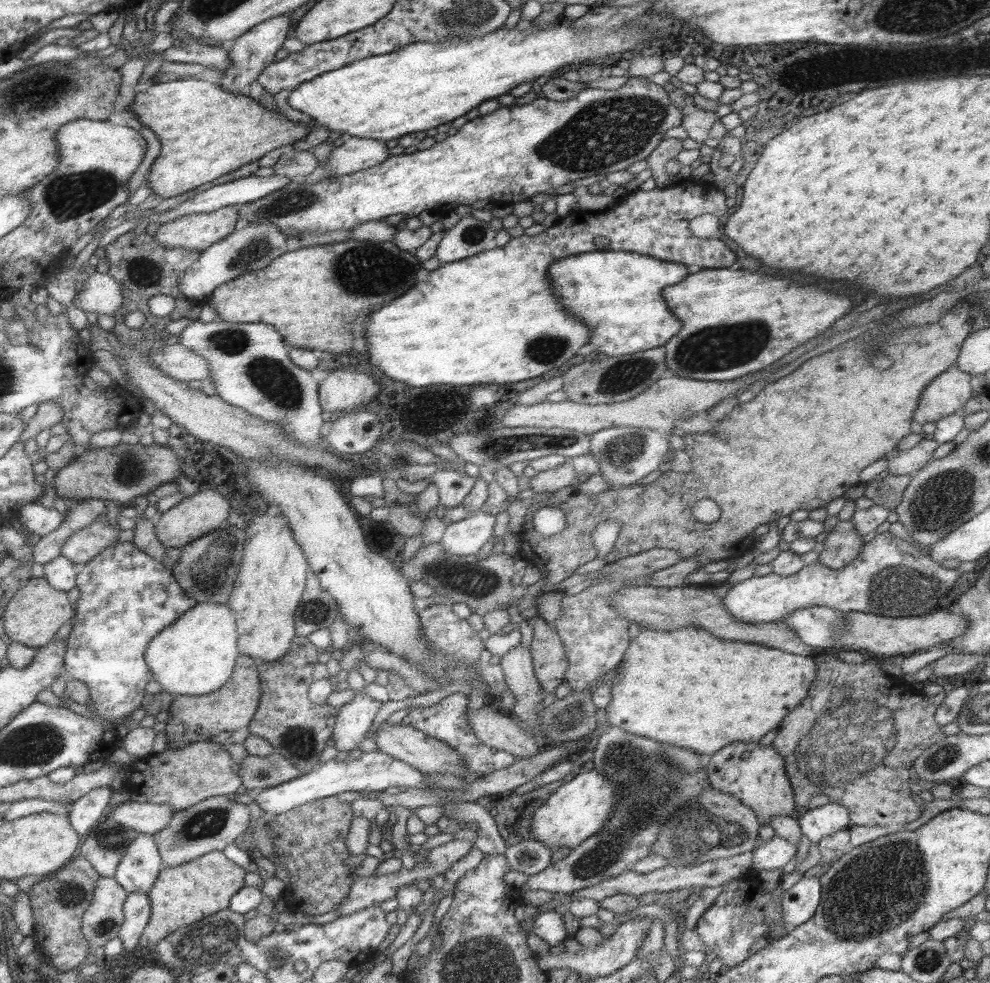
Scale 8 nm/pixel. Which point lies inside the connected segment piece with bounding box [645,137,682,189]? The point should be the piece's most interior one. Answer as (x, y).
(668, 148)

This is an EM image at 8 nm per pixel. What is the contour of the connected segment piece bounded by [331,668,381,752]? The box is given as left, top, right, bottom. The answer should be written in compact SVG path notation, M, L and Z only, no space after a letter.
M355 668L344 672L343 677L349 683L348 688L353 690L353 698L337 708L335 715L331 740L335 743L334 748L338 752L358 749L359 743L364 740L375 714L381 707L381 703L363 694L366 683Z

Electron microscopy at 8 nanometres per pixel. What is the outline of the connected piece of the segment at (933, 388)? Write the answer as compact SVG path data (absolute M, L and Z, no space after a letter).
M951 365L920 392L912 420L921 425L925 422L934 423L942 416L959 412L974 394L970 374Z

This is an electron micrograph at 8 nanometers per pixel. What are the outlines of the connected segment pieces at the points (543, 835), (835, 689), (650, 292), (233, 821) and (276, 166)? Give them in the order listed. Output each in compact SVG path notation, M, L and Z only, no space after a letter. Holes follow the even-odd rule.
M593 770L576 774L571 780L558 786L550 797L535 809L529 829L531 837L553 851L562 846L572 849L591 834L595 834L603 824L607 824L607 820L611 818L611 807L618 797L617 789L616 784Z
M816 653L812 657L817 667L815 680L807 697L793 712L789 712L787 718L783 718L772 742L773 749L783 758L797 808L804 808L812 795L821 793L829 797L829 802L847 809L851 826L896 828L911 823L922 811L909 795L907 771L929 746L945 738L941 727L935 723L934 713L946 693L942 691L927 698L900 677L886 675L880 669L879 659L855 664L845 663L835 655ZM844 687L850 688L847 696L840 691Z
M597 250L570 255L551 264L547 268L547 281L552 286L556 301L589 328L589 343L593 345L593 352L621 356L661 348L669 338L673 338L673 334L677 334L681 324L671 314L661 294L666 286L683 280L687 274L687 267L683 264L659 261L636 252Z
M217 795L201 800L187 809L176 811L169 825L153 835L162 864L166 868L179 866L212 850L222 851L234 842L249 826L247 798L231 801L227 795Z
M287 145L281 151L279 159L271 166L275 175L288 176L291 180L302 179L319 166L311 150L293 151Z

